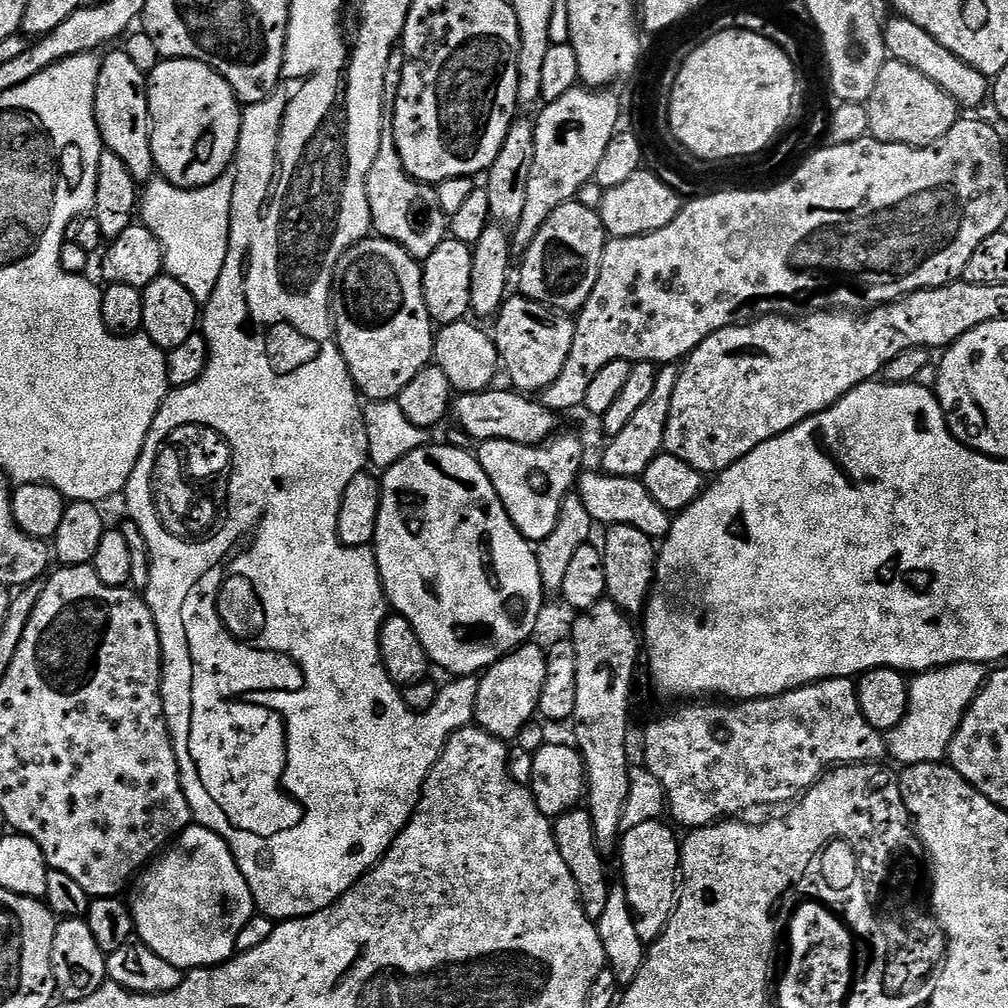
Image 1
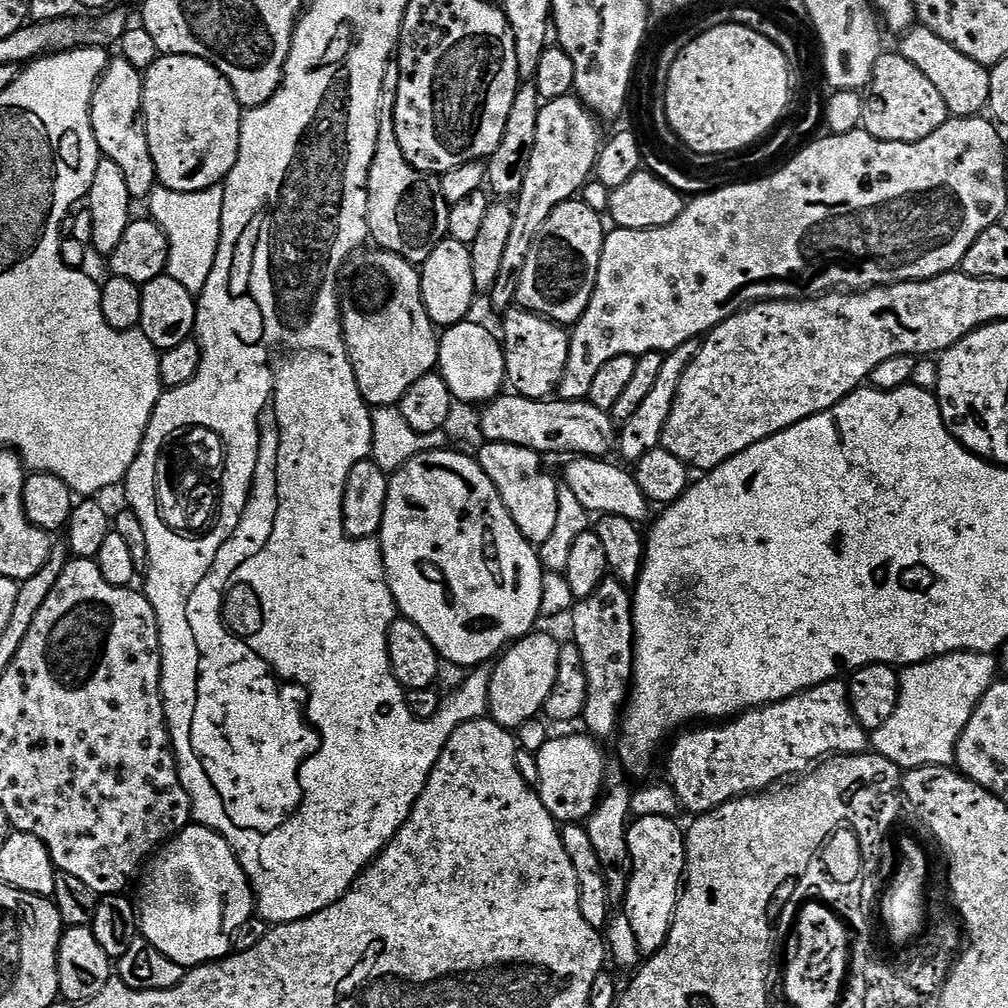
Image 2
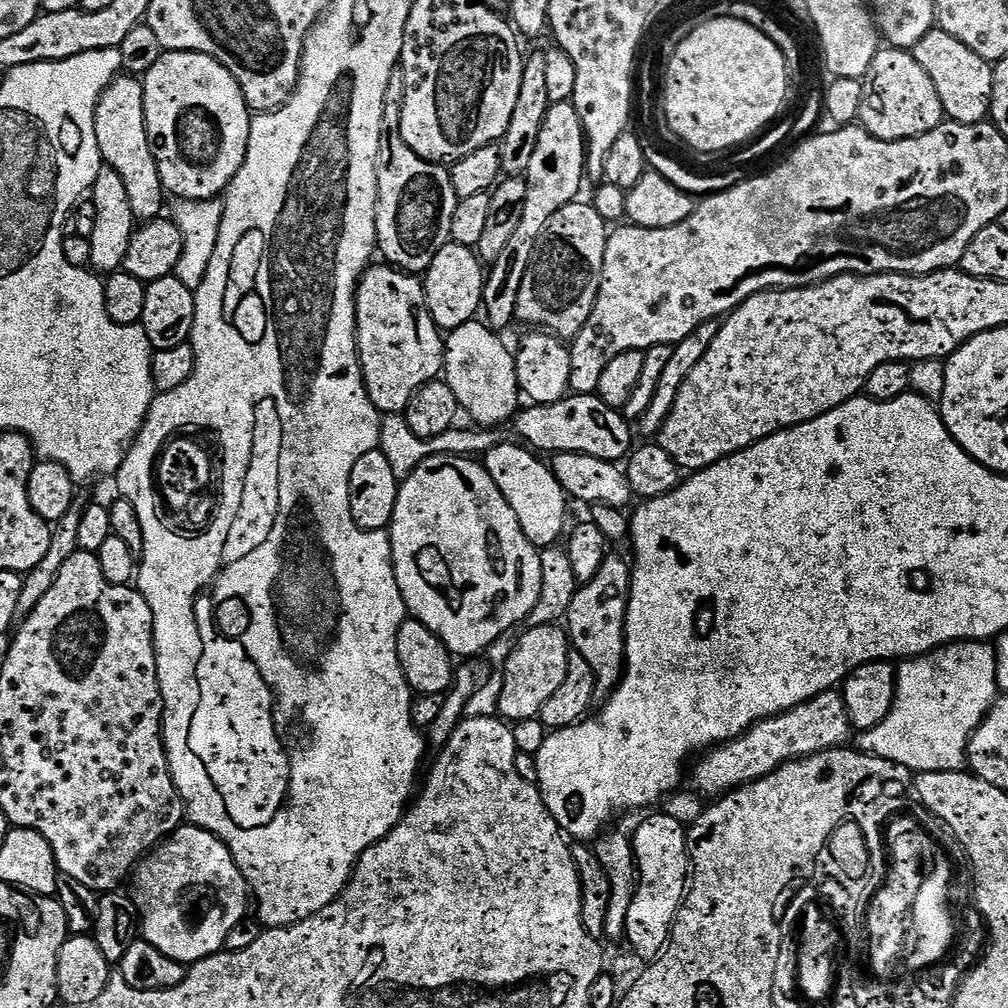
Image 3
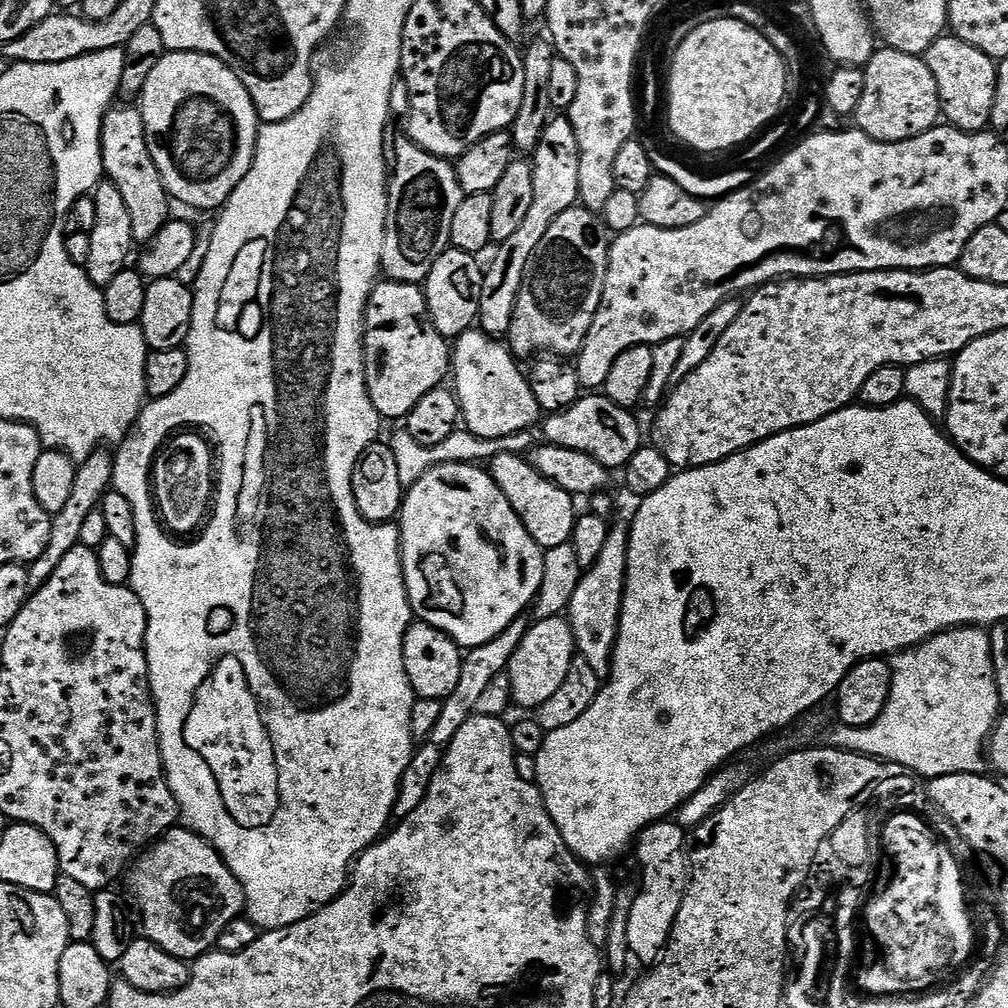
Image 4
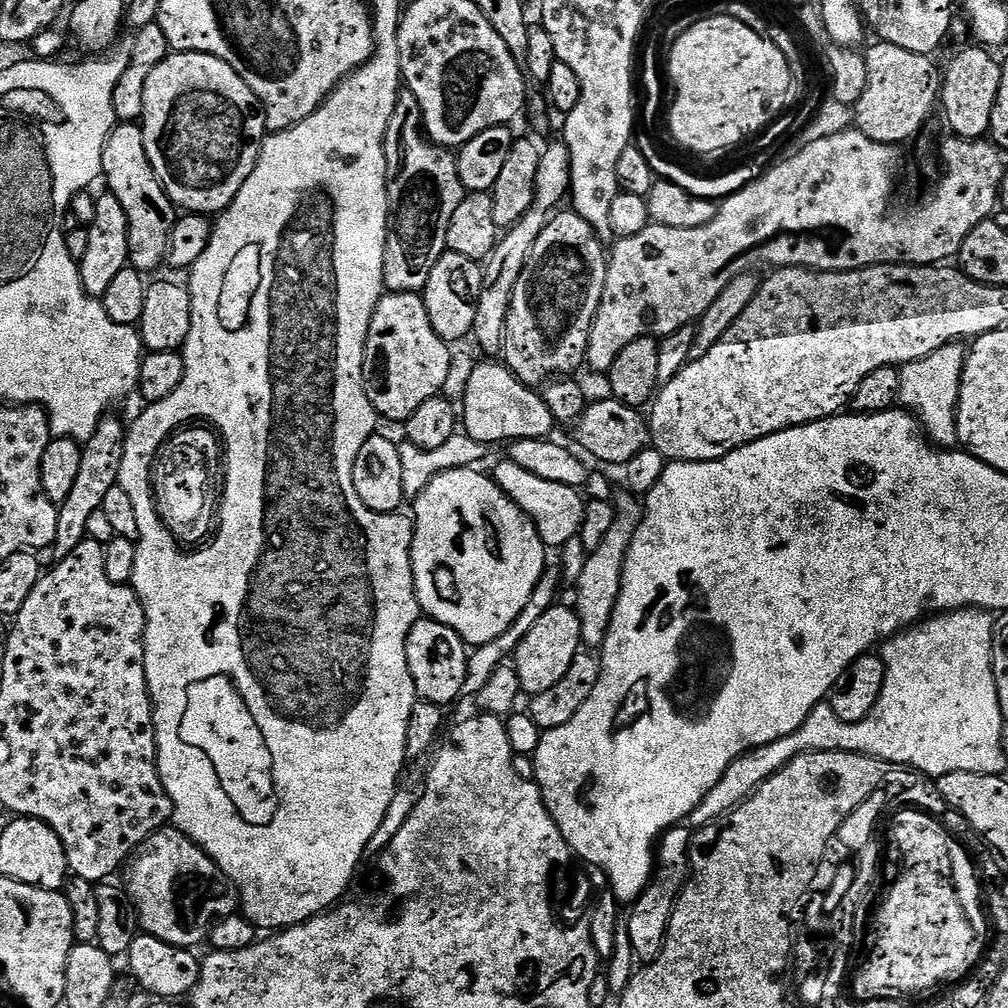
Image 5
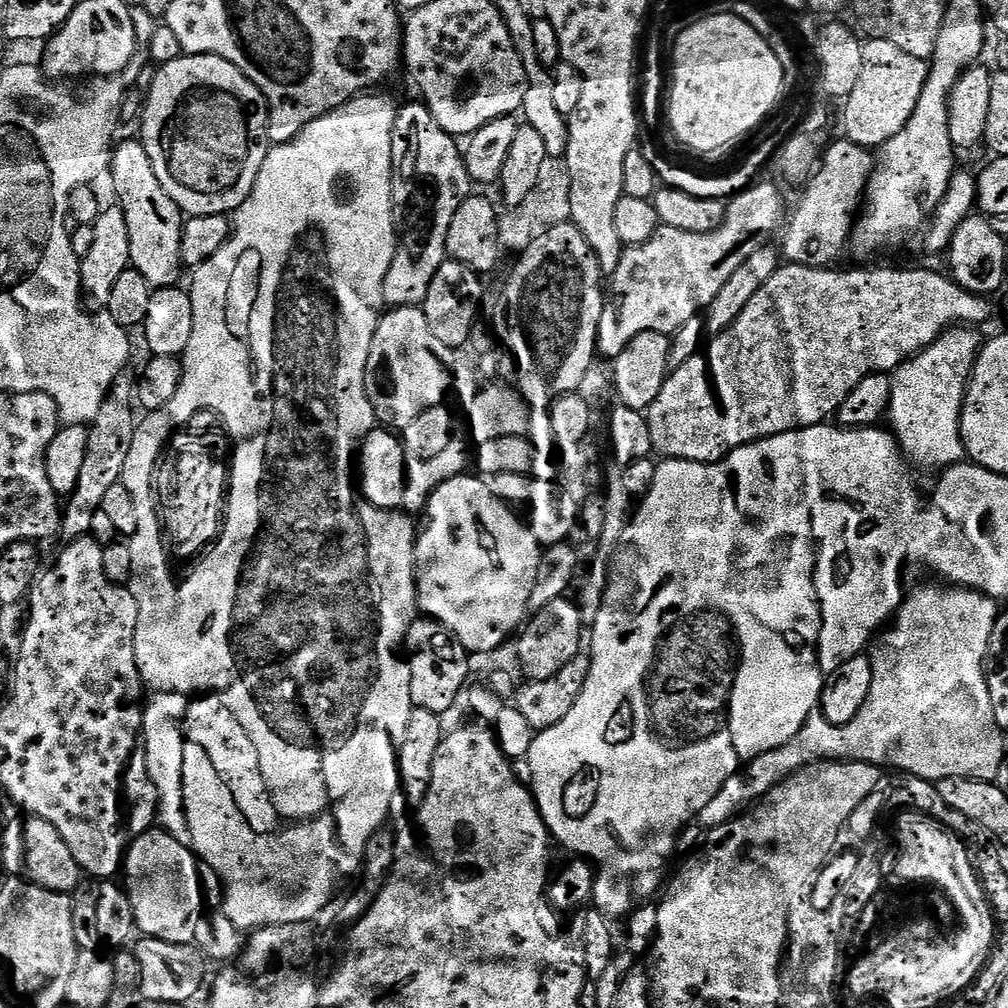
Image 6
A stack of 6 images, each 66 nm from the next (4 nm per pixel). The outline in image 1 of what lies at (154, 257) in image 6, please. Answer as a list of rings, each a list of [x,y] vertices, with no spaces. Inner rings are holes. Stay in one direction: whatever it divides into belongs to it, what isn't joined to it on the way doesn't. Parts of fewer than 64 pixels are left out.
[[[125,50],[112,52],[108,57],[105,55],[101,59],[94,110],[103,147],[118,154],[118,158],[126,162],[126,170],[130,170],[137,182],[152,180],[156,172],[156,163],[152,153],[148,118],[148,76],[144,70],[134,66],[133,59]]]

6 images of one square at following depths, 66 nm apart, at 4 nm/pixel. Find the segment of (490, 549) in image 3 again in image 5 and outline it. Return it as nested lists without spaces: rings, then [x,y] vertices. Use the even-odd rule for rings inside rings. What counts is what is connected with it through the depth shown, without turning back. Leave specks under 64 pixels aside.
[[[475,467],[455,468],[454,470],[446,470],[433,478],[430,486],[426,486],[426,490],[422,490],[422,494],[415,497],[416,516],[414,515],[414,527],[412,529],[412,573],[414,574],[414,586],[421,613],[425,617],[450,626],[468,646],[485,644],[498,638],[516,621],[518,614],[522,614],[522,606],[526,606],[526,602],[530,602],[530,594],[534,594],[534,586],[538,586],[546,567],[546,560],[544,560],[546,546],[538,534],[536,523],[499,488],[491,475],[483,476],[482,473],[476,471],[480,470]]]

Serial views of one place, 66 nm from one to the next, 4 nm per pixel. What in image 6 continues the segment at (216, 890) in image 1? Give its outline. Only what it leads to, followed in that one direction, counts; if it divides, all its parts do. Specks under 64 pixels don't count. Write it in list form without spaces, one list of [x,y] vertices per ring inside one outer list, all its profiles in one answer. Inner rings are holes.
[[[153,826],[143,832],[129,846],[122,865],[122,876],[128,879],[126,887],[136,911],[137,929],[154,940],[195,945],[198,922],[206,915],[203,871],[200,857],[163,827]]]

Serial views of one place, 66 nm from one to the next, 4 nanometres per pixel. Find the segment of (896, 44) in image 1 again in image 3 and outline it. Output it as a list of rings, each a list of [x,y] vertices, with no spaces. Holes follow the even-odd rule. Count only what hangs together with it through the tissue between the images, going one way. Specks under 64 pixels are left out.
[[[934,27],[918,46],[910,49],[912,57],[930,74],[938,98],[942,98],[944,114],[948,120],[959,124],[983,124],[992,111],[992,91],[994,90],[993,65],[983,60],[970,46],[958,42],[954,34],[946,34],[941,28]]]

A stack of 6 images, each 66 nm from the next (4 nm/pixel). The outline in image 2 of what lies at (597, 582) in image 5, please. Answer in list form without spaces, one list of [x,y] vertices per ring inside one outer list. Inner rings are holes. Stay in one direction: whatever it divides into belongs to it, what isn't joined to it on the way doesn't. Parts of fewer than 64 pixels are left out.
[[[606,578],[594,594],[584,600],[576,600],[570,612],[571,639],[578,646],[578,654],[582,654],[582,666],[586,666],[588,683],[582,724],[596,738],[617,735],[622,724],[622,709],[630,695],[632,659],[636,657],[632,598],[629,585],[615,578]]]

